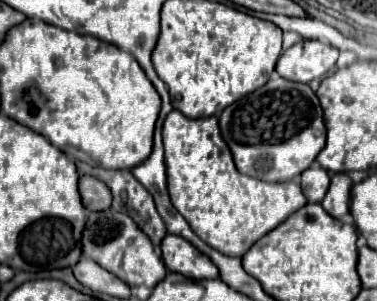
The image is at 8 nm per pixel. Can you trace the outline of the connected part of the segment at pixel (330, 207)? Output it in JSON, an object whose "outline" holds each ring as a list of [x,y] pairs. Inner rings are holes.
{"outline":[[[334,173],[330,177],[330,189],[322,201],[322,207],[328,215],[334,215],[336,219],[346,215],[348,203],[350,203],[350,189],[352,189],[352,181],[346,173]]]}

